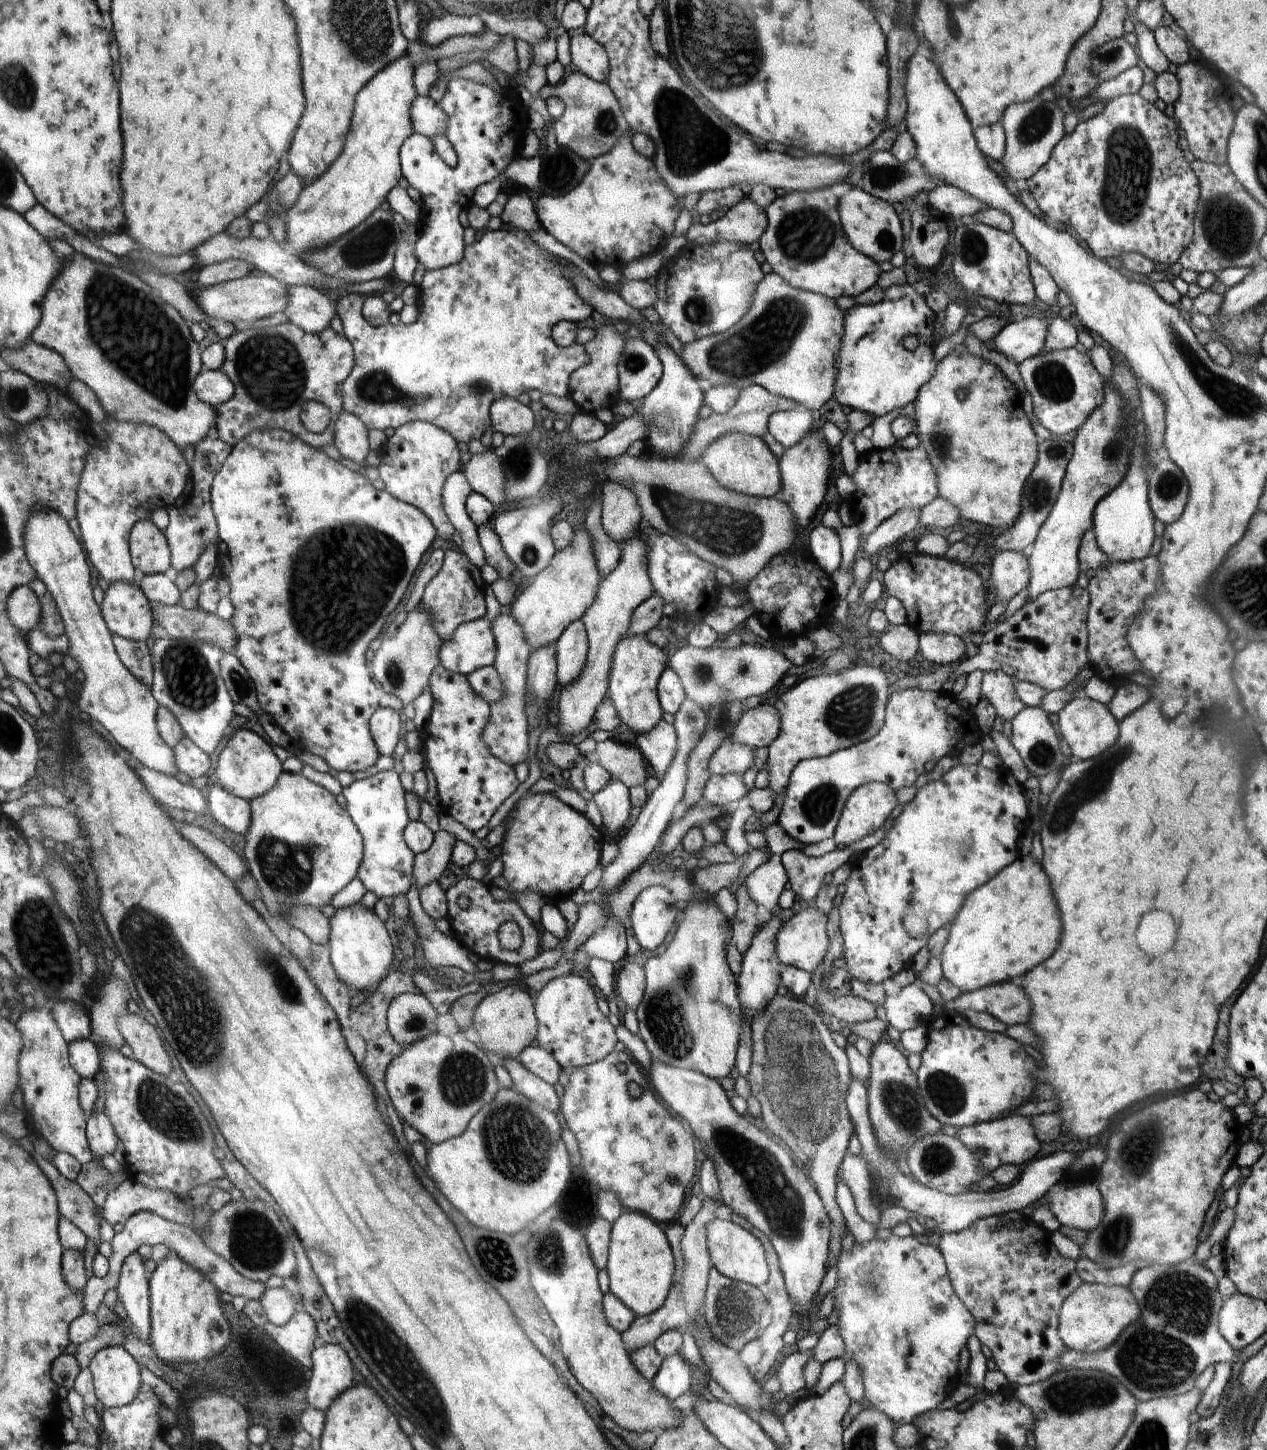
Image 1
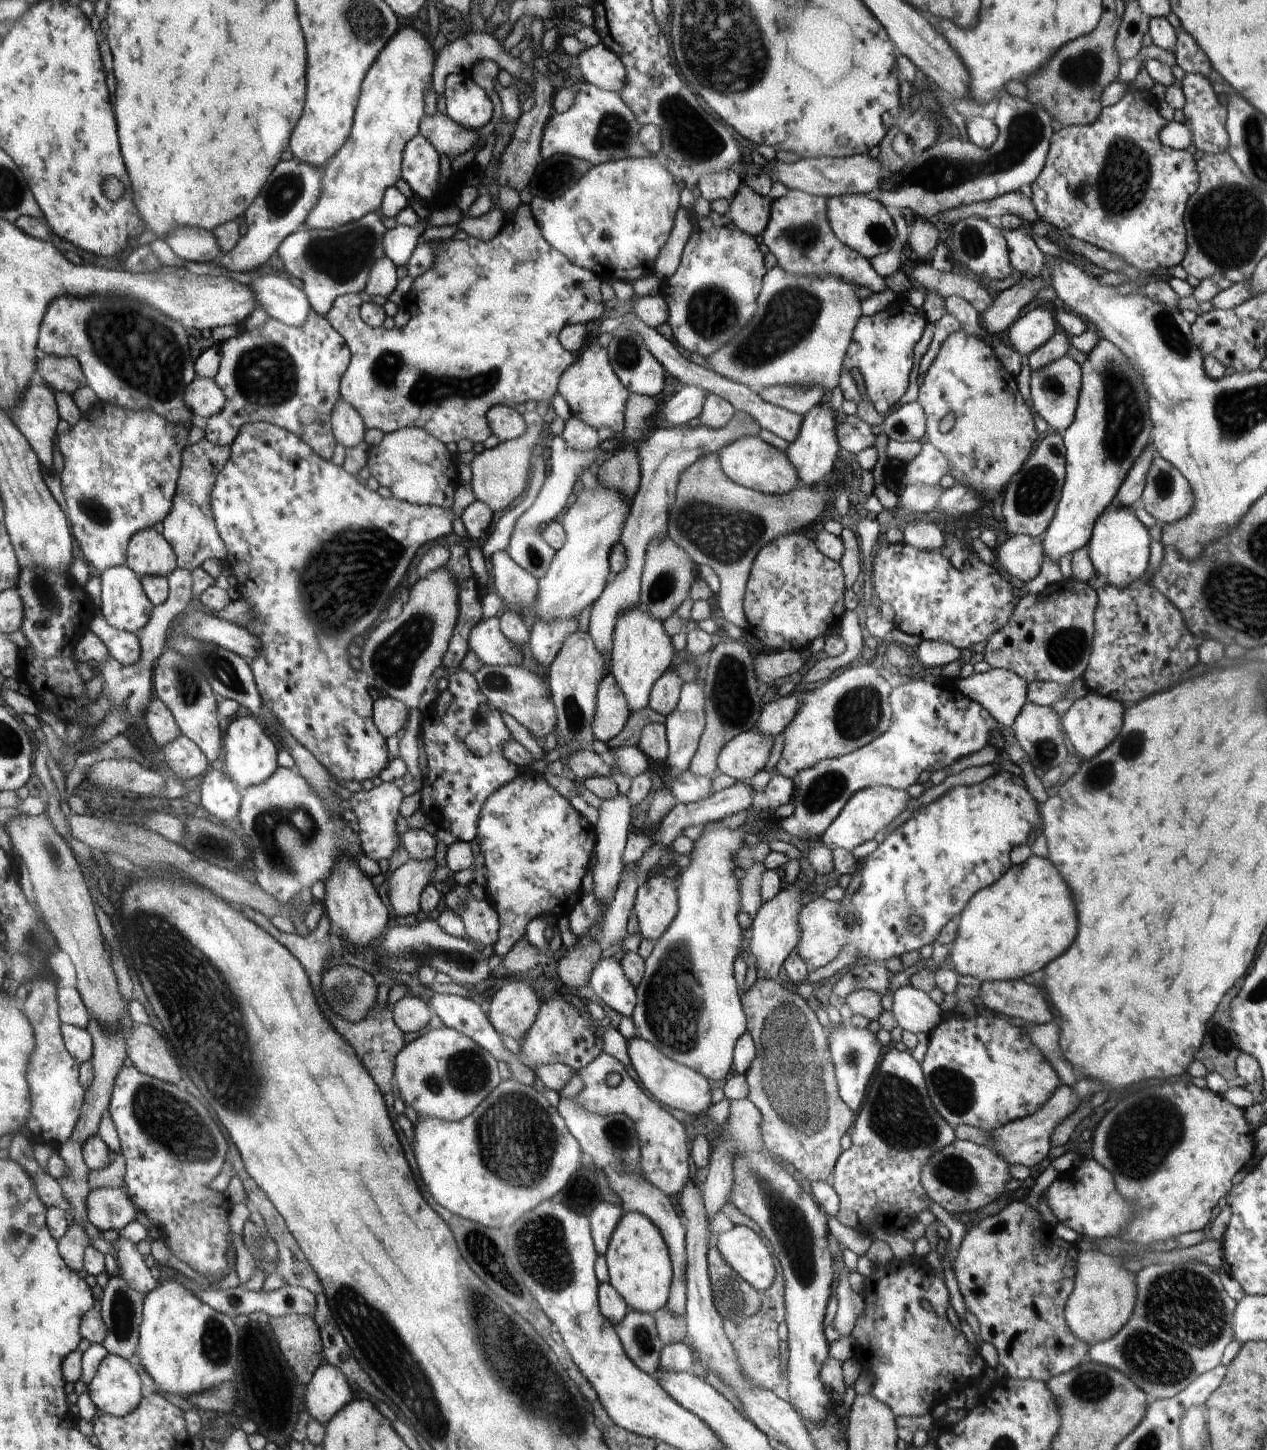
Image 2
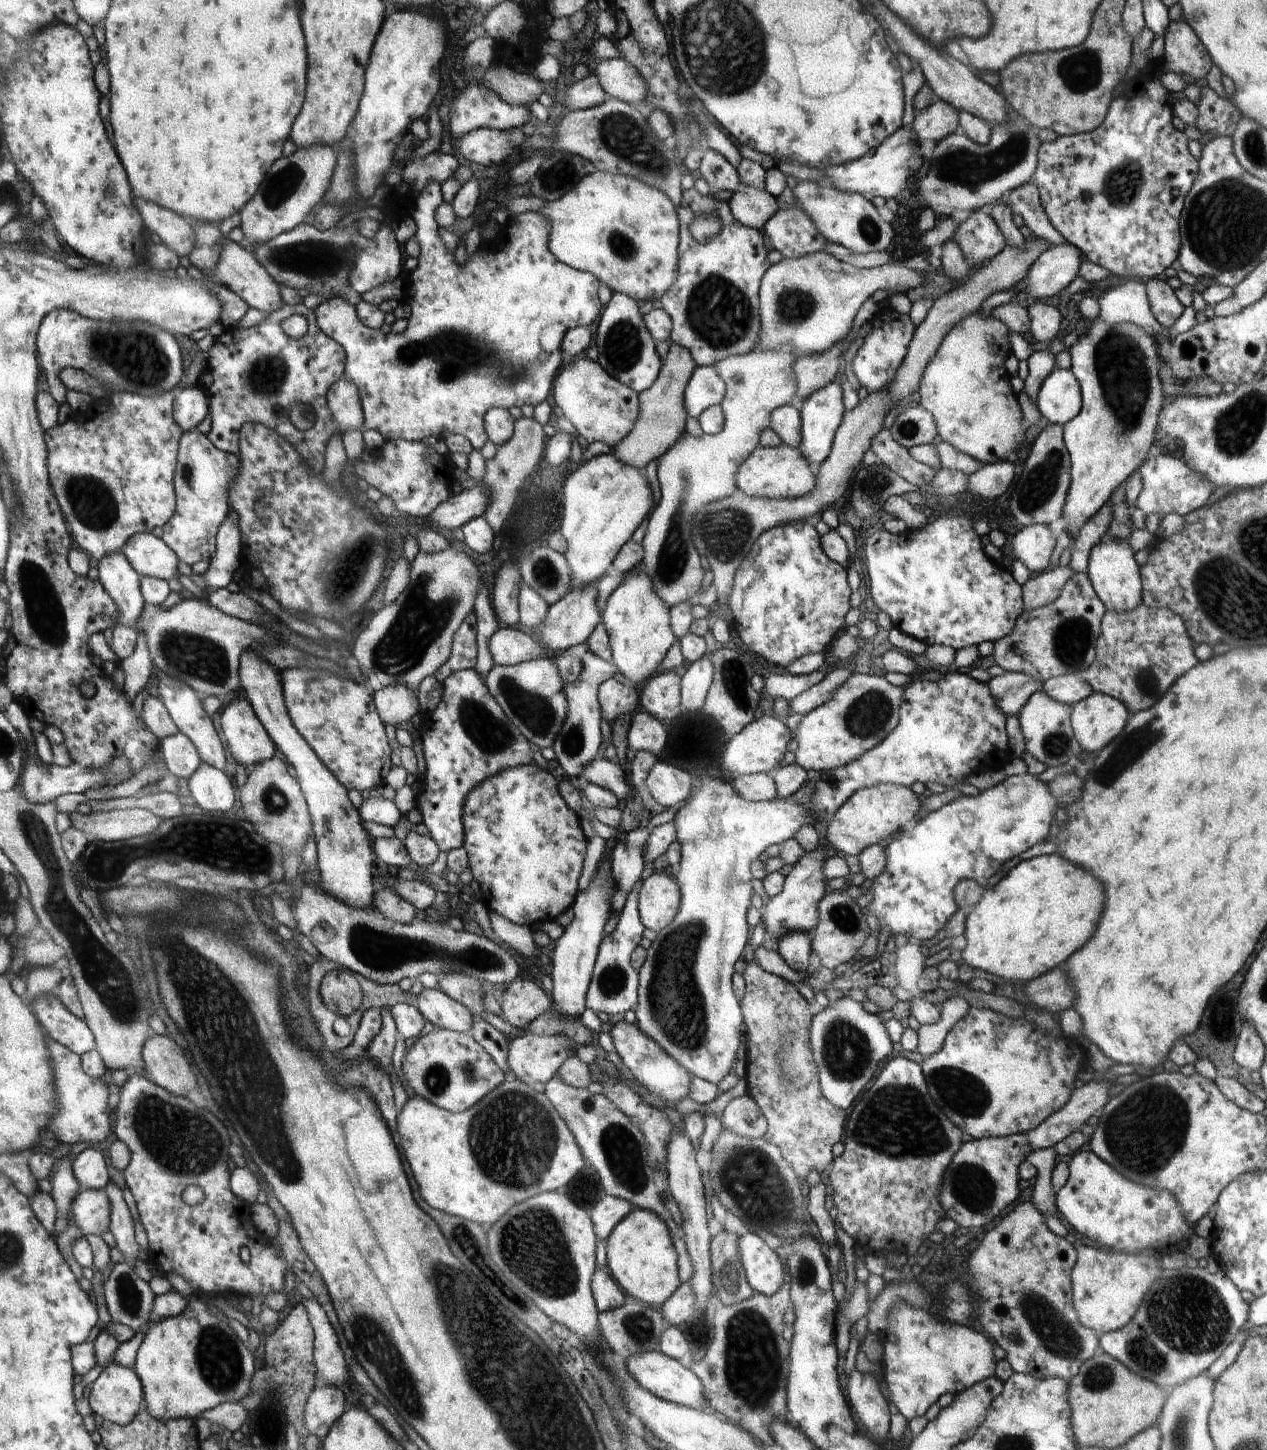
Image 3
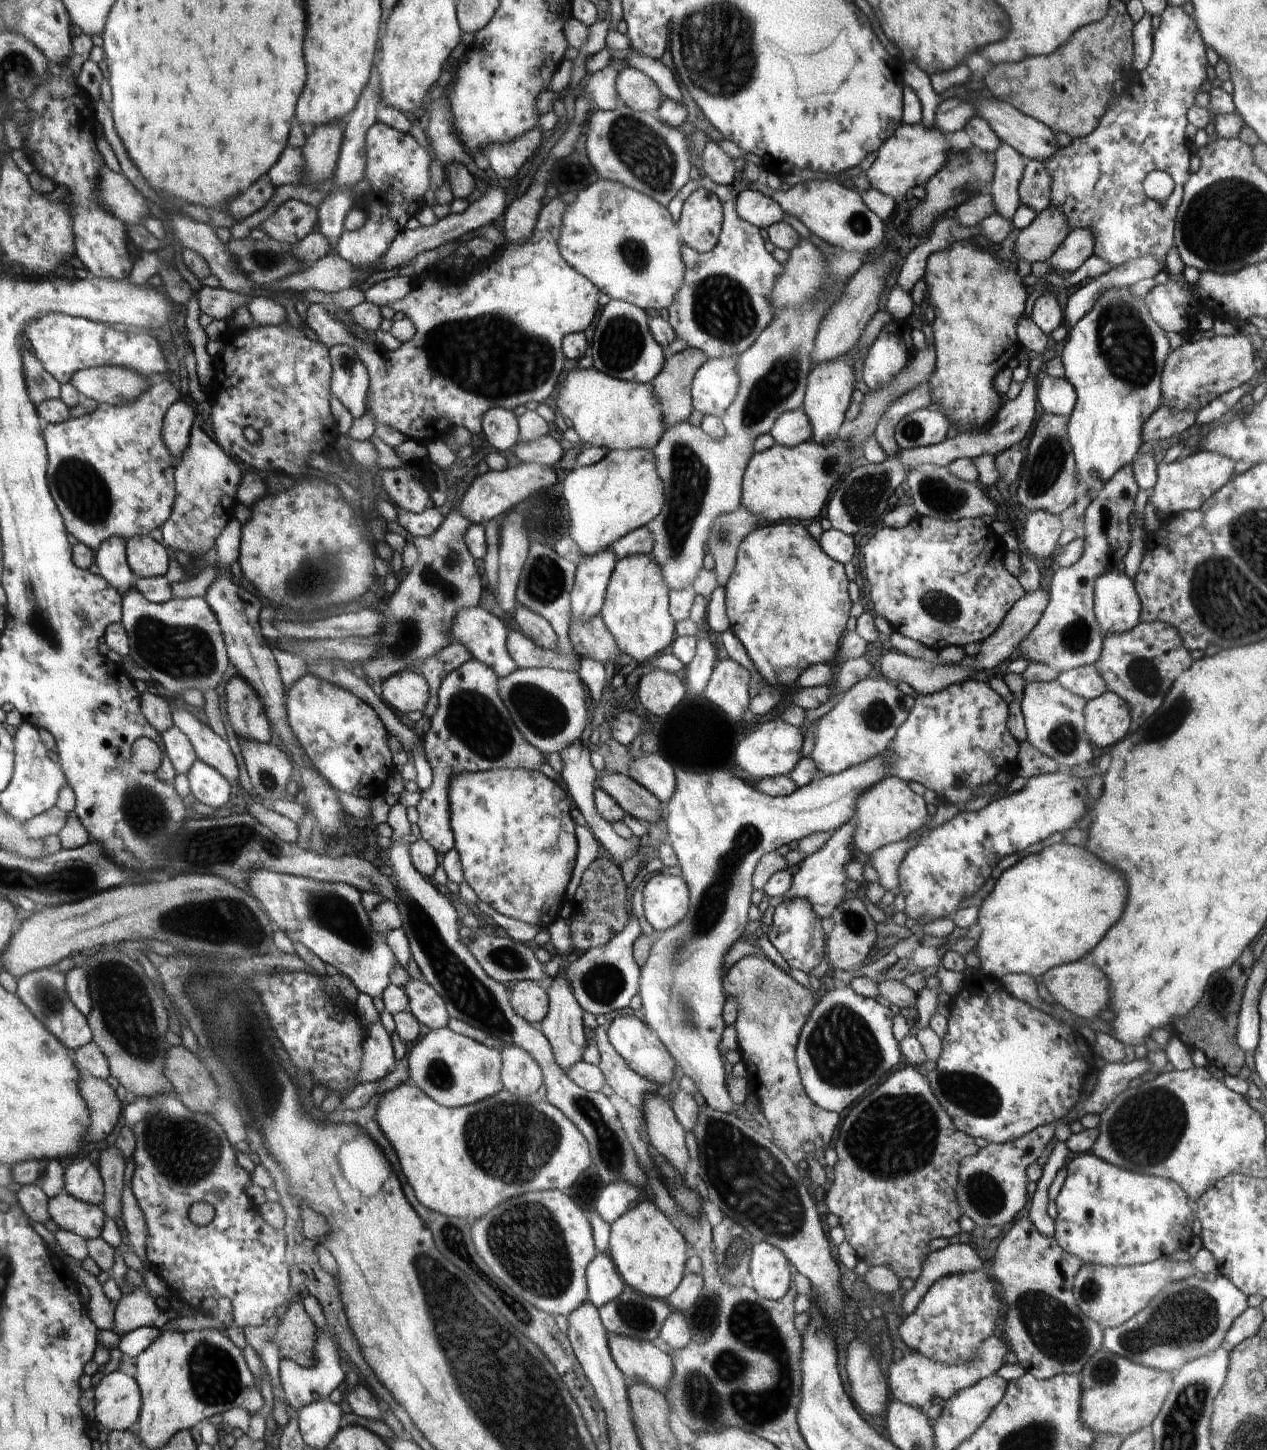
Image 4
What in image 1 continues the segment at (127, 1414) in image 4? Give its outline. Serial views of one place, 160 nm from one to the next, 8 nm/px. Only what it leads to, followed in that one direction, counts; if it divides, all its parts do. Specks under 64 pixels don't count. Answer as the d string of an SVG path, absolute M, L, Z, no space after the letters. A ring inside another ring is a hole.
M123 1346L99 1349L89 1365L101 1409L130 1405L140 1393L140 1363Z

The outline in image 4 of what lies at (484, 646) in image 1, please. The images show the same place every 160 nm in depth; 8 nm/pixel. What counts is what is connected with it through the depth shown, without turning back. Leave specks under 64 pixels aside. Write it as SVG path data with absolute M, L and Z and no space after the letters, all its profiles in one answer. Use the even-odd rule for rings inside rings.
M522 631L509 632L507 649L519 667L539 669L550 667L556 670L577 671L579 658L574 655L565 655L541 649L533 640L530 640Z

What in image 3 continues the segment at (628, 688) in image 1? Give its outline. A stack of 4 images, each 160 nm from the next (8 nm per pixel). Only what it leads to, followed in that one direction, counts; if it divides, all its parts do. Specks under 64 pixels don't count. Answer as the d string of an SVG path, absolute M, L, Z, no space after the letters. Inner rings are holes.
M630 570L618 588L608 596L604 604L602 619L609 637L612 661L618 672L635 683L639 689L647 680L656 675L660 660L666 656L668 648L676 642L668 608L654 592L654 585L645 570Z

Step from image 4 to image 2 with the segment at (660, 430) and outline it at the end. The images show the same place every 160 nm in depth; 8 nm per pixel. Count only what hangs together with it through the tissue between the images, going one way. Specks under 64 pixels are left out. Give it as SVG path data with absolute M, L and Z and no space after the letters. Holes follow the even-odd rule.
M596 342L584 348L576 362L566 370L560 379L558 393L568 403L572 417L585 422L596 432L602 426L612 428L615 433L625 430L625 408L630 392L613 371L606 349Z

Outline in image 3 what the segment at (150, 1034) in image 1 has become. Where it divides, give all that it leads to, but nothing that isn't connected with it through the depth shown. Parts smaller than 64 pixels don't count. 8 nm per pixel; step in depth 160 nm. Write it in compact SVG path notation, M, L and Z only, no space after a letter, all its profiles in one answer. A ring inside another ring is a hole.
M154 1034L146 1040L145 1047L142 1048L142 1056L144 1062L144 1072L152 1076L152 1082L166 1088L168 1092L172 1092L174 1096L188 1096L188 1092L192 1092L196 1088L196 1078L192 1074L192 1068L188 1066L188 1058L184 1056L182 1048L178 1048L170 1038Z

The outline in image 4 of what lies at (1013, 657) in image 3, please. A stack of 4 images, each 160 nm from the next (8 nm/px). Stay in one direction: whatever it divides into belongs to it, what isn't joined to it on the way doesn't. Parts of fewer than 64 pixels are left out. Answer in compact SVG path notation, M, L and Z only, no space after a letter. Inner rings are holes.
M1125 464L1109 481L1105 482L1096 494L1090 505L1085 510L1083 551L1079 559L1069 567L1055 567L1054 575L1050 582L1049 601L1046 610L1042 613L1038 624L1030 631L1030 634L1019 644L1024 658L1029 662L1043 662L1069 671L1084 665L1096 664L1103 647L1103 634L1095 617L1094 610L1094 587L1095 580L1104 573L1116 570L1118 562L1126 556L1131 542L1131 525L1134 514L1134 499L1139 490L1136 482L1133 464Z

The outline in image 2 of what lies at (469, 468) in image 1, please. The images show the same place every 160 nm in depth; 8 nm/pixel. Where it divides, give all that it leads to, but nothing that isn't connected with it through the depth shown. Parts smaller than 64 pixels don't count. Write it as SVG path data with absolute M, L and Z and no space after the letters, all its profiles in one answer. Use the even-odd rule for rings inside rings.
M522 412L526 424L526 432L519 438L500 442L492 450L485 449L478 454L469 468L471 469L471 488L476 500L482 502L492 513L504 513L504 510L524 492L528 482L528 470L543 441L541 435L544 428L543 418L537 412Z

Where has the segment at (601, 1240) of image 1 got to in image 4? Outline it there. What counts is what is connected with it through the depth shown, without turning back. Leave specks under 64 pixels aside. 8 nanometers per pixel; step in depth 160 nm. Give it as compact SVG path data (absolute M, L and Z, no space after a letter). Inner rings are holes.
M624 1181L608 1183L599 1194L594 1212L612 1224L636 1202L639 1193L637 1186Z

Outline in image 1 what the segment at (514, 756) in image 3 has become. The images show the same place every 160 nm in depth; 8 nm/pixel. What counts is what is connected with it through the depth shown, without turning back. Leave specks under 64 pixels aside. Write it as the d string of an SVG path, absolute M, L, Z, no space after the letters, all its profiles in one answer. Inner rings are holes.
M438 666L430 680L430 691L434 704L430 718L420 729L421 750L438 782L443 812L475 833L487 825L517 788L522 788L522 780L518 780L518 768L500 762L488 752L482 732L490 719L490 705L470 688L466 676Z

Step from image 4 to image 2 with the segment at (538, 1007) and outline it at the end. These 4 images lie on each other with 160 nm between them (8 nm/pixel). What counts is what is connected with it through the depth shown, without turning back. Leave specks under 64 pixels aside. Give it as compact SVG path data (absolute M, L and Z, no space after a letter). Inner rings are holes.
M513 976L504 982L491 999L487 1016L493 1027L522 1042L539 1014L540 1004L532 988L524 982L514 981Z

